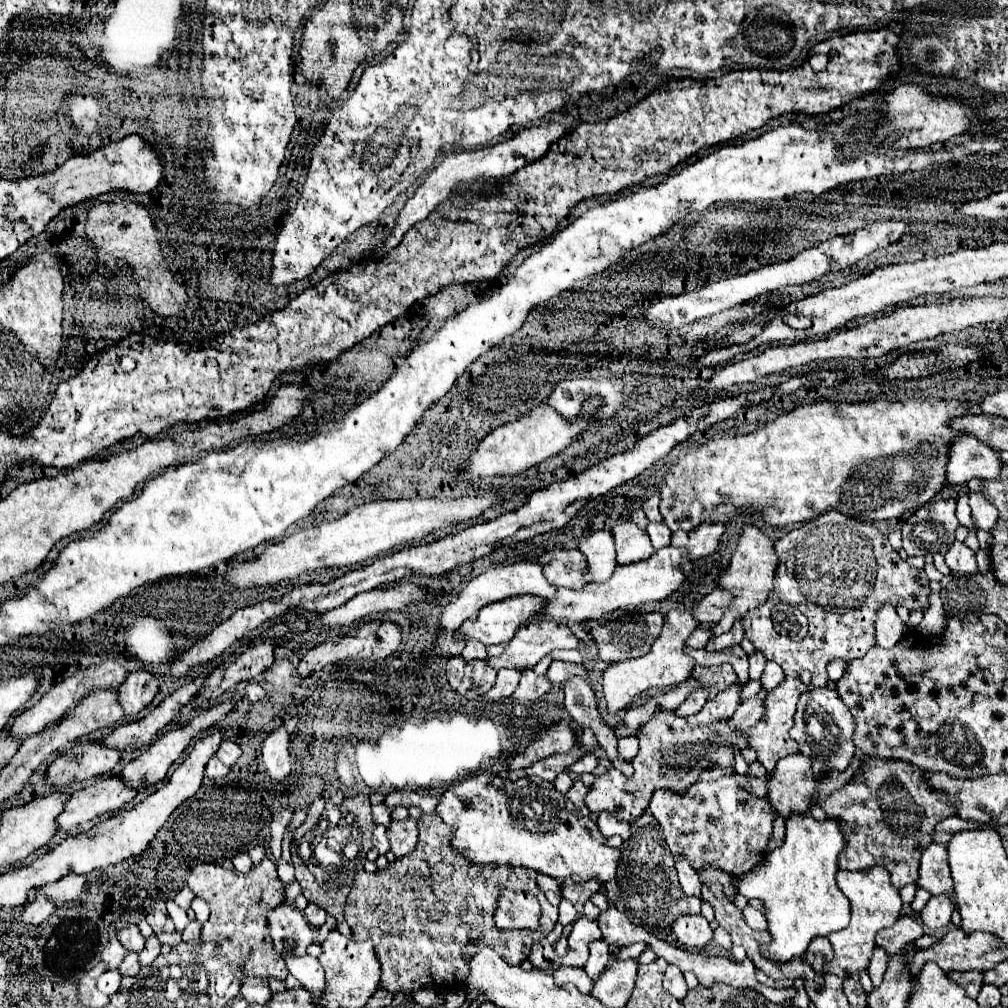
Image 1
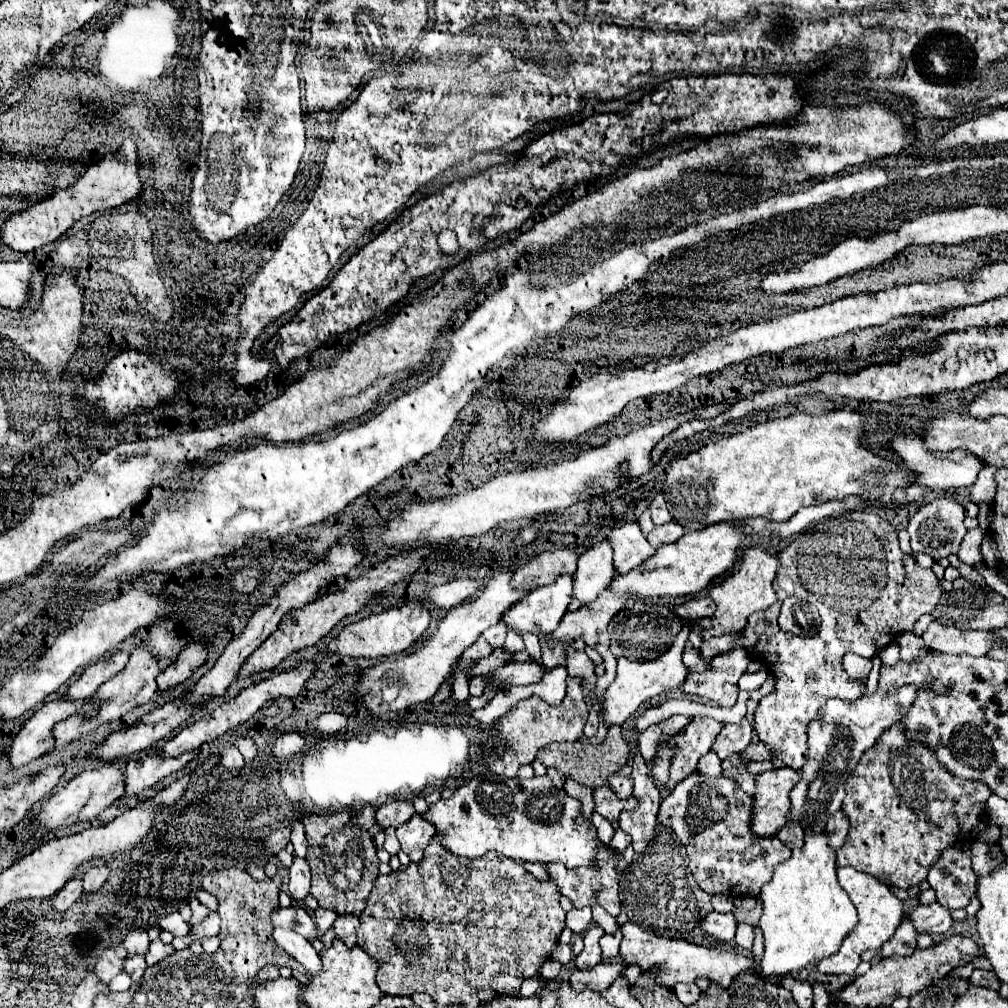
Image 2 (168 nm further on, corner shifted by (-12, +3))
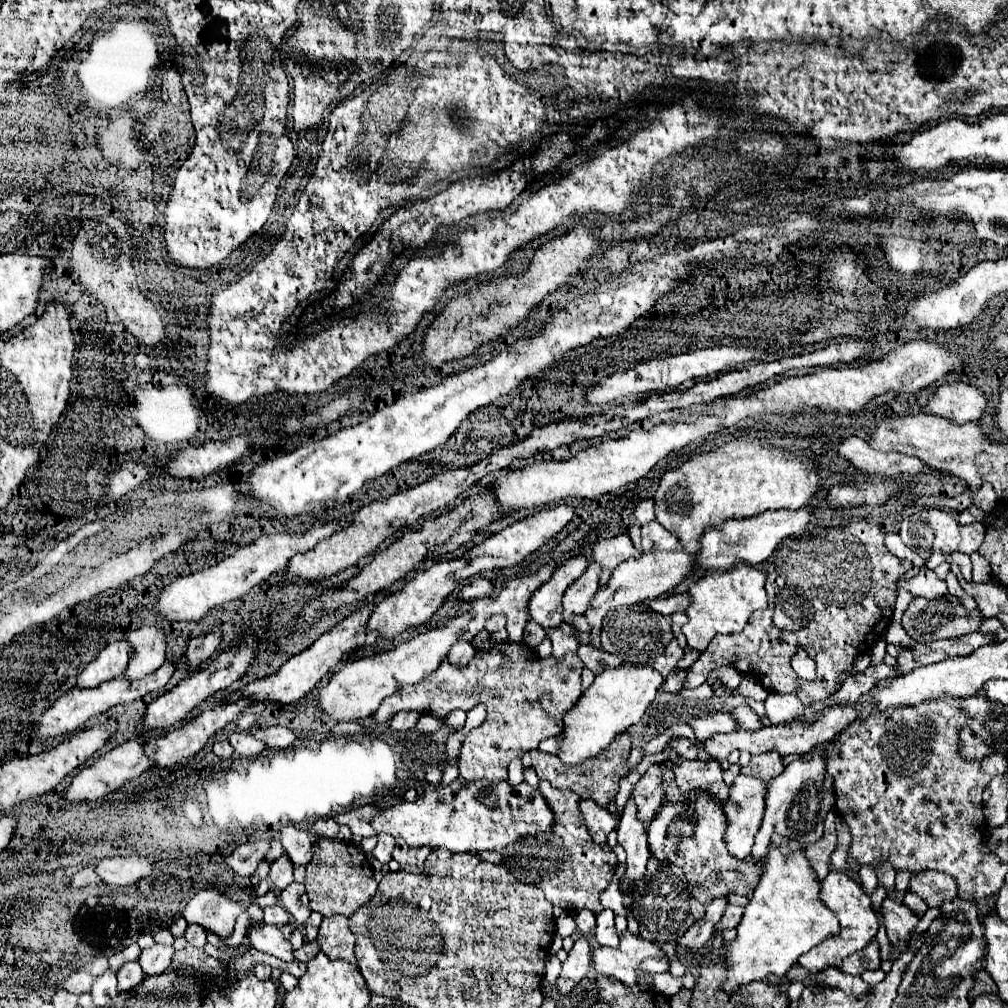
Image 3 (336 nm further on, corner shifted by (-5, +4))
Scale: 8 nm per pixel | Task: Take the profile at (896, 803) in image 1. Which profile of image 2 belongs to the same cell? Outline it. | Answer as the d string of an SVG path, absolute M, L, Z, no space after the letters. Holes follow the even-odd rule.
M896 722L856 764L854 772L846 782L846 798L842 802L842 812L850 820L850 832L846 842L836 850L838 866L852 866L858 872L876 876L880 882L898 886L902 890L918 886L926 880L930 866L940 858L944 848L960 842L960 824L964 824L964 842L972 838L978 824L986 820L986 800L992 790L982 780L964 780L952 776L944 766L940 766L936 754L922 740L906 738L906 724Z

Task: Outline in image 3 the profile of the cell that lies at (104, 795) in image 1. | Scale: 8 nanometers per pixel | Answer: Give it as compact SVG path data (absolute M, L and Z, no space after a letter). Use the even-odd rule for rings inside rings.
M239 699L237 703L233 705L211 705L207 711L203 711L199 717L195 717L193 721L189 721L187 725L183 725L181 729L175 729L171 733L165 733L165 735L159 735L159 737L153 737L151 741L145 743L143 751L149 759L155 761L155 767L173 767L175 763L195 755L197 751L201 751L207 743L207 739L217 733L219 729L223 729L231 719L235 719L251 701L249 699Z

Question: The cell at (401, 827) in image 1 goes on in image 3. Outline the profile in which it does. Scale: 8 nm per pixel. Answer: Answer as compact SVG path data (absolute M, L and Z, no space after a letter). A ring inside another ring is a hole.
M401 837L395 839L397 845L393 849L393 859L401 865L401 869L405 867L419 867L421 863L425 863L427 855L433 851L431 847L422 846L422 847L409 847Z

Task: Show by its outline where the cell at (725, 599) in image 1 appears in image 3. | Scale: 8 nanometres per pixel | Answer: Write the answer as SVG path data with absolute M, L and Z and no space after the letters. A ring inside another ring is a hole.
M673 593L669 597L659 597L649 601L649 607L661 615L673 615L673 613L685 613L685 609L691 603L691 595L689 593Z

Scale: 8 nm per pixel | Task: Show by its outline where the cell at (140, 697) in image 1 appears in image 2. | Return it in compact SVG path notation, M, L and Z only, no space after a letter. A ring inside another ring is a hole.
M188 644L178 660L174 664L170 664L160 676L158 676L158 688L166 690L170 686L182 684L184 680L192 678L192 674L208 660L208 648L204 644Z

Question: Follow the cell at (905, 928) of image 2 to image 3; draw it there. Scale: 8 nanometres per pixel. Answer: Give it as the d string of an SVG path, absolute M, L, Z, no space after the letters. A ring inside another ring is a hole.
M873 939L865 949L863 949L863 965L867 969L877 969L877 965L881 963L879 959L879 941Z

